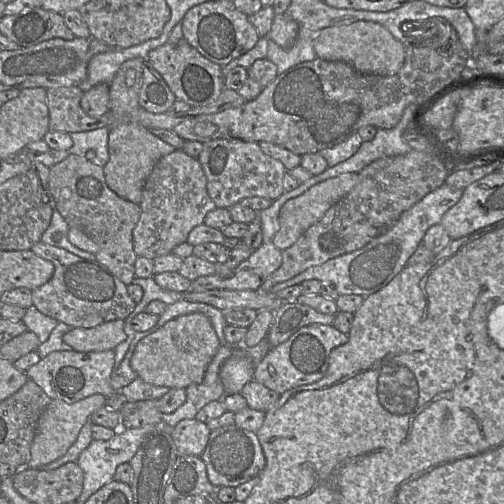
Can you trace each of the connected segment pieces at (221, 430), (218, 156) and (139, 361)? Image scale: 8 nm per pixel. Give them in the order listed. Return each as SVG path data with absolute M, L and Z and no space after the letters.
M236 424L219 427L211 431L207 446L201 455L207 475L216 488L236 487L254 477L264 469L265 456L256 433L239 428Z
M215 139L203 144L199 160L207 178L207 192L218 208L231 208L244 198L263 197L276 200L285 191L282 162L266 155L259 143L240 139Z
M191 313L170 320L157 331L142 338L135 348L130 364L138 378L149 384L170 389L186 389L191 384L202 382L205 372L219 347L220 341L210 319L203 313Z

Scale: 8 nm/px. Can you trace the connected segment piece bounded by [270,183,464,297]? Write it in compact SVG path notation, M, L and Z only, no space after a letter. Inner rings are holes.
M444 183L404 211L385 233L375 237L364 247L332 258L321 265L312 266L295 277L274 285L270 290L271 293L277 294L284 288L311 279L333 283L340 295L354 294L367 297L378 292L402 271L422 242L427 230L441 222L444 214L461 199L463 190Z

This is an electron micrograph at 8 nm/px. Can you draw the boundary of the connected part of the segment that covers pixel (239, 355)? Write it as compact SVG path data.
M236 349L219 372L225 394L240 394L248 382L254 381L255 366L245 351Z

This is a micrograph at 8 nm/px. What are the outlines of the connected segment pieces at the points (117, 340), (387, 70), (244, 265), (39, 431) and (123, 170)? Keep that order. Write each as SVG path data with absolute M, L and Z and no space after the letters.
M112 320L92 328L72 328L64 334L63 341L77 352L87 353L114 350L127 337L124 331L125 324L124 320Z
M372 21L326 27L314 39L313 47L318 58L342 61L364 74L392 76L401 69L405 61L403 44L384 26Z
M263 242L231 274L201 276L191 282L188 291L259 290L262 283L281 266L281 252L272 242Z
M93 394L74 403L52 400L39 417L27 468L40 468L63 456L76 441L80 430L91 414L104 407L105 401L106 397L101 394Z
M135 122L121 123L110 127L108 136L109 160L103 166L107 185L120 197L140 204L145 182L155 164L176 148L151 133Z

